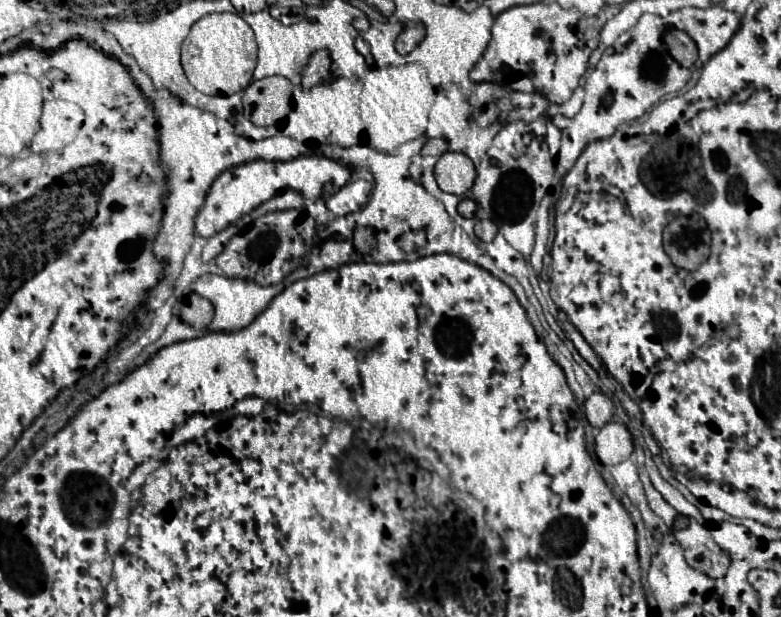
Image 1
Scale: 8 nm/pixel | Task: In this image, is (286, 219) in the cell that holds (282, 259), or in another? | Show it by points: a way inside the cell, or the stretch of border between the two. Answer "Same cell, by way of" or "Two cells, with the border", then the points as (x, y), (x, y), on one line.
Same cell, by way of (284, 239)

